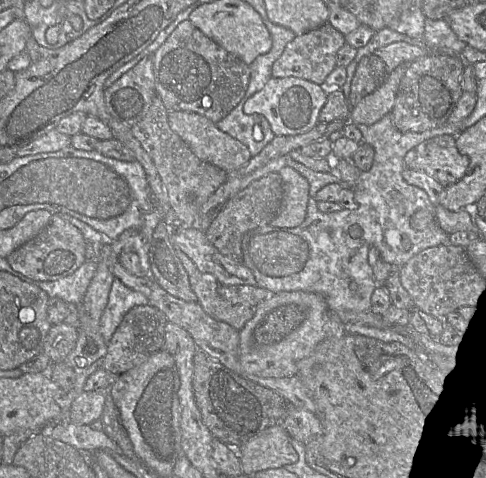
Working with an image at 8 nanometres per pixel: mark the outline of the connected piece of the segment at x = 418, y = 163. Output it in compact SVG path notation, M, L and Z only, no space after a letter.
M441 135L409 150L404 162L406 168L424 172L445 187L463 178L470 159L458 151L456 137Z

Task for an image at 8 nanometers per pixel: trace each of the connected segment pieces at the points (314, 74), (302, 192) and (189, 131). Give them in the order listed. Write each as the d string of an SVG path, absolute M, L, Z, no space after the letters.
M325 23L302 35L296 35L285 46L281 56L273 63L271 77L297 77L323 85L328 75L337 66L337 52L344 44L346 44L345 36L330 23Z
M289 166L283 167L279 174L283 181L283 200L278 215L271 225L279 228L294 228L305 219L309 199L309 182Z
M169 111L168 124L201 160L211 163L226 172L235 172L252 157L248 147L229 134L219 130L216 125L203 115L186 111Z

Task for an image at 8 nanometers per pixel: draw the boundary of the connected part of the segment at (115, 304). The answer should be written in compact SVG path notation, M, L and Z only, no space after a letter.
M115 277L108 296L107 305L100 318L100 330L108 343L119 326L123 316L133 307L146 305L148 298L141 292L127 287Z

